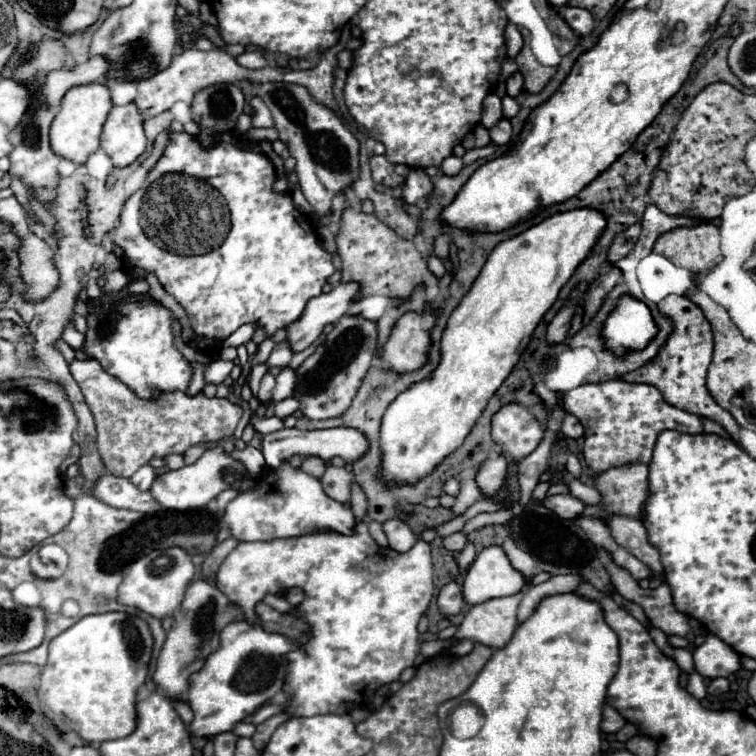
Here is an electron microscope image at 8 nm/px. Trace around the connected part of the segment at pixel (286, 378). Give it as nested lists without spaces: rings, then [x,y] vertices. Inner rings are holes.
[[[283,368],[281,374],[277,376],[277,386],[275,386],[275,392],[273,392],[275,402],[293,396],[293,374],[295,374],[295,370]]]

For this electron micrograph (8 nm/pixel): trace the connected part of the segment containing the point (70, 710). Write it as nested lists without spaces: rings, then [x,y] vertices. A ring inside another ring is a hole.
[[[105,612],[81,618],[55,636],[49,644],[49,660],[39,676],[41,704],[71,720],[73,730],[91,744],[125,738],[137,724],[135,696],[149,670],[153,638],[139,616]]]

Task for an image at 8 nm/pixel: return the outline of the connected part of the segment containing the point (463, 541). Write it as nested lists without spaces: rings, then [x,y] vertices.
[[[457,532],[457,534],[451,534],[451,536],[443,538],[443,544],[451,552],[461,552],[467,546],[467,536],[461,534],[461,532]]]

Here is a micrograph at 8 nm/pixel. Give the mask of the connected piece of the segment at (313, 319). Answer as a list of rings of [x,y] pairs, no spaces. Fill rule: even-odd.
[[[349,282],[339,284],[329,294],[319,294],[311,298],[299,320],[287,326],[285,342],[289,344],[289,348],[293,352],[301,352],[307,346],[311,346],[321,336],[325,324],[333,324],[347,312],[357,292],[359,286],[355,282]]]

